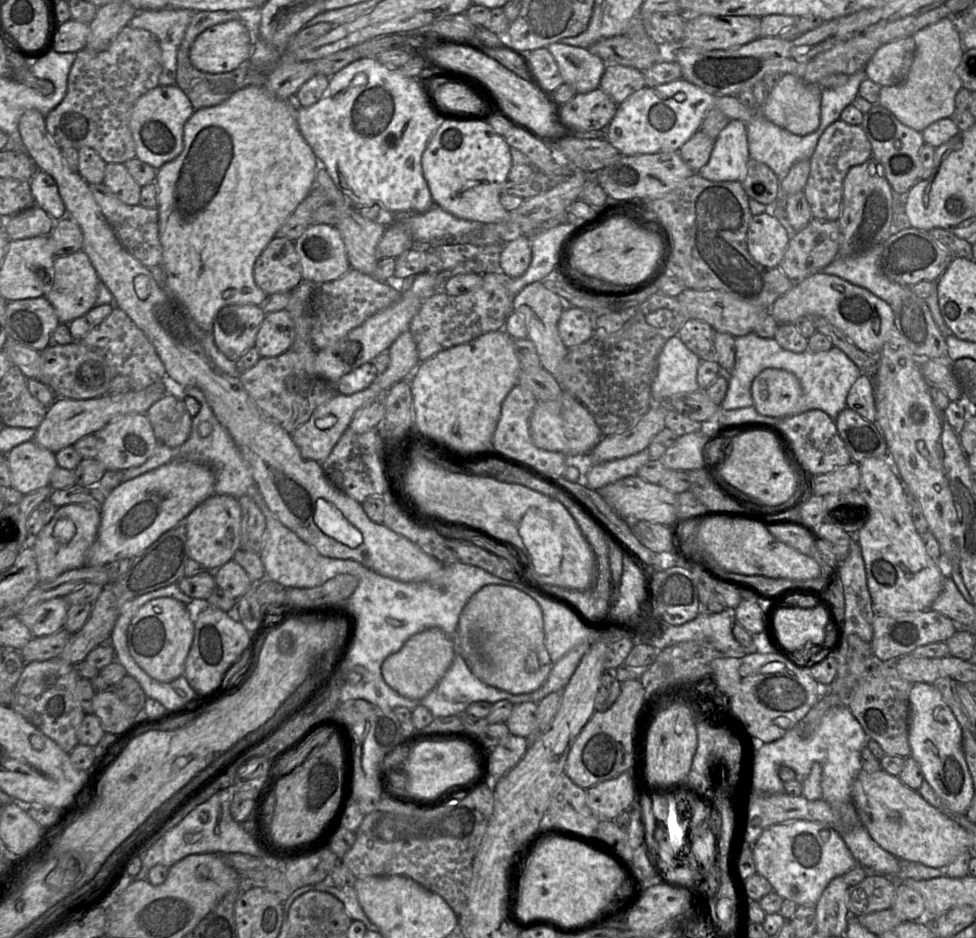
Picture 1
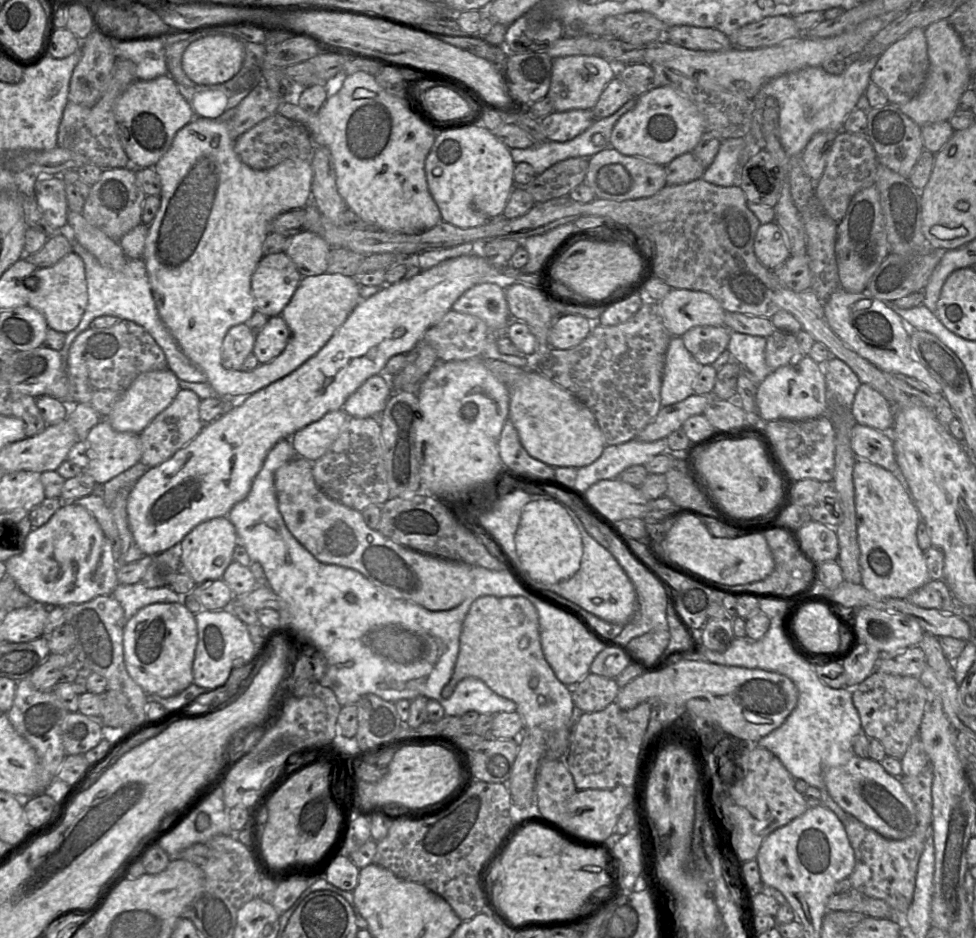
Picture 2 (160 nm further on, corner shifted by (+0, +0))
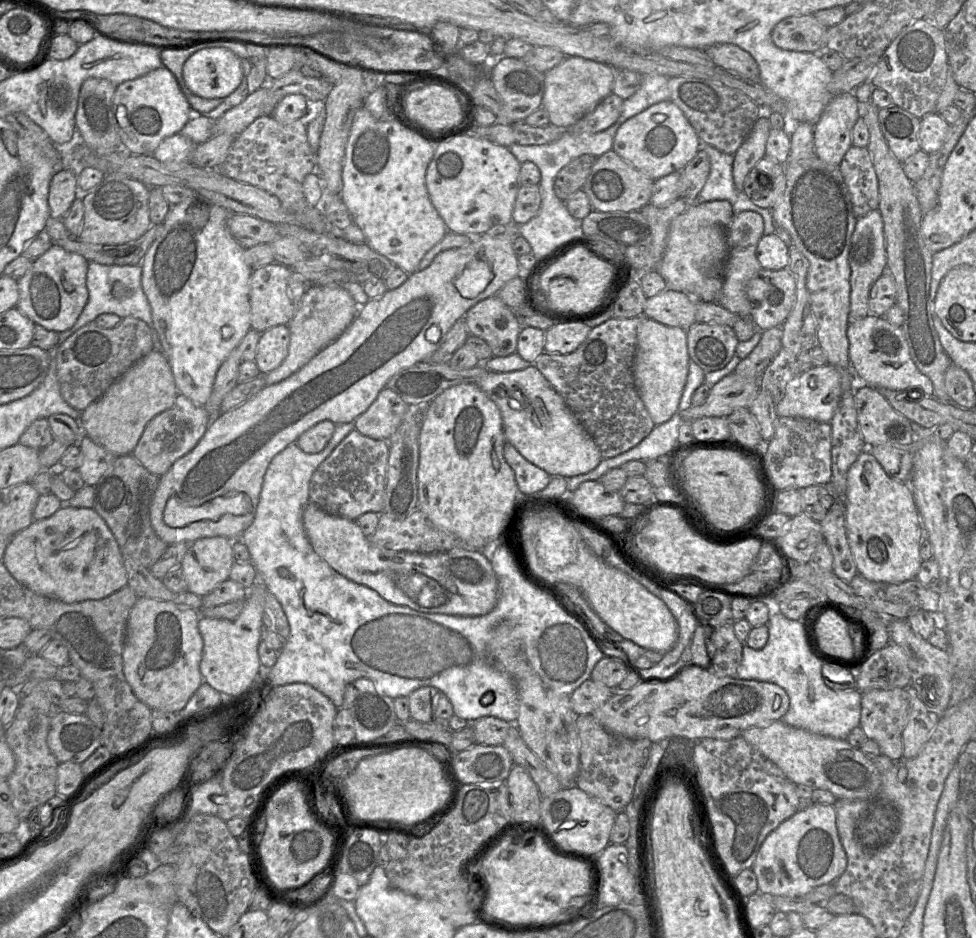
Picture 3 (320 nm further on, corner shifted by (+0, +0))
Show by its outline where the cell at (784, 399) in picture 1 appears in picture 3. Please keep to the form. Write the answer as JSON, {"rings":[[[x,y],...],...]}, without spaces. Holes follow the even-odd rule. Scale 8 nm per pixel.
{"rings":[[[832,365],[813,366],[794,377],[786,386],[783,398],[775,405],[778,417],[801,418],[829,423],[841,399],[841,376]]]}

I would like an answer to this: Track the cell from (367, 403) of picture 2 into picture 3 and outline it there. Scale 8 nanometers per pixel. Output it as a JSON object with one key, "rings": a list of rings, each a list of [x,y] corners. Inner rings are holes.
{"rings":[[[383,388],[370,407],[355,421],[354,427],[364,436],[388,441],[401,424],[408,405],[389,388]]]}

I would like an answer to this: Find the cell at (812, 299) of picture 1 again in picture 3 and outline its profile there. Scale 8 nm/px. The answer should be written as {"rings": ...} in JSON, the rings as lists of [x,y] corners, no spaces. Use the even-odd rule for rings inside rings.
{"rings":[[[869,314],[849,323],[847,337],[850,365],[861,383],[877,389],[923,391],[925,396],[934,397],[933,383],[912,360],[902,327],[891,324],[884,317]]]}

